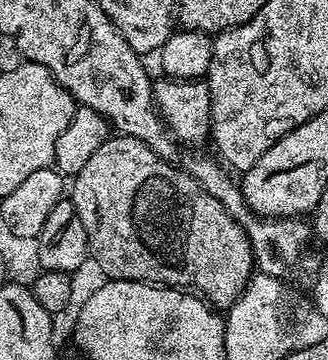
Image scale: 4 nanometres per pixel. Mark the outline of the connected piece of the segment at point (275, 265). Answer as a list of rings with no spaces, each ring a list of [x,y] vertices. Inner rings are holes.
[[[192,155],[185,163],[182,163],[182,167],[194,177],[194,181],[198,181],[198,185],[202,185],[202,189],[206,189],[206,193],[210,193],[210,197],[218,197],[218,201],[222,201],[226,213],[230,213],[230,217],[234,217],[234,221],[238,221],[242,225],[252,246],[252,258],[259,274],[283,280],[284,275],[290,274],[299,265],[300,258],[303,257],[304,250],[308,247],[309,224],[300,217],[266,219],[262,215],[255,215],[246,205],[241,184],[237,180],[235,183],[231,179],[233,176],[215,158],[213,159],[208,155]]]

